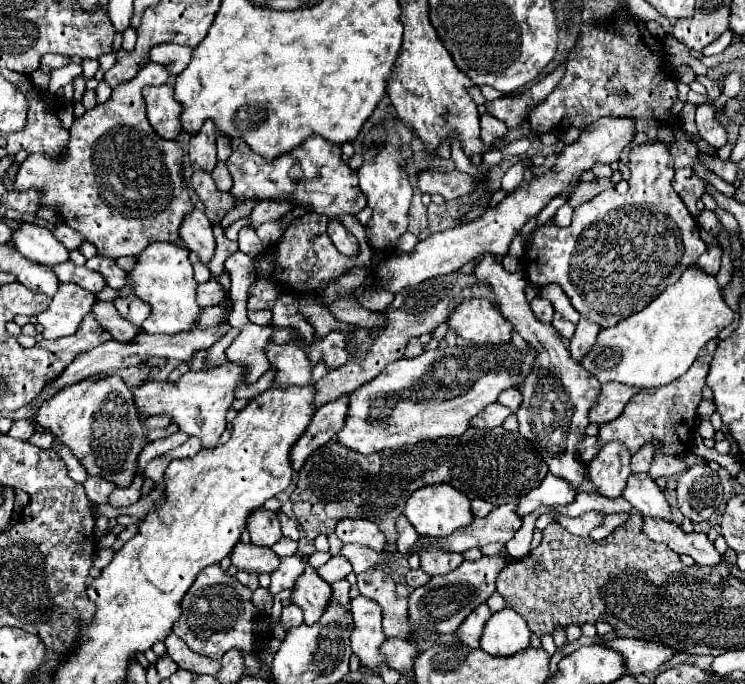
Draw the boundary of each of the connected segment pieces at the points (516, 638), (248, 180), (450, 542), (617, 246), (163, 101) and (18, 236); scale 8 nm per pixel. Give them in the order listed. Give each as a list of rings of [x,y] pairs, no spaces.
[[[501,609],[487,621],[479,643],[489,655],[513,655],[527,649],[529,637],[531,631],[525,619],[513,609]]]
[[[309,137],[303,145],[295,147],[291,153],[283,153],[283,157],[275,157],[275,161],[267,161],[259,157],[259,153],[251,153],[247,145],[239,139],[231,139],[231,157],[227,159],[227,169],[233,177],[231,193],[235,199],[247,201],[289,201],[291,207],[305,207],[315,213],[323,213],[329,217],[328,234],[333,245],[343,251],[345,255],[357,253],[357,239],[347,233],[339,215],[357,215],[365,205],[367,199],[355,181],[355,171],[341,161],[341,147],[323,141],[323,137]]]
[[[499,505],[487,517],[475,519],[469,527],[457,529],[453,535],[439,539],[439,543],[449,549],[463,553],[471,547],[483,547],[493,541],[509,541],[513,533],[521,527],[521,517],[515,513],[515,505]]]
[[[663,143],[637,145],[631,155],[631,179],[629,191],[619,195],[615,189],[607,189],[591,201],[573,209],[573,221],[569,227],[559,227],[553,221],[539,225],[521,257],[521,267],[533,287],[559,285],[569,297],[571,305],[581,317],[597,323],[601,329],[615,327],[615,323],[639,313],[655,297],[659,297],[667,285],[675,283],[689,263],[695,263],[707,249],[699,237],[697,223],[689,215],[683,201],[671,187],[673,181],[673,157]]]
[[[171,85],[161,87],[145,87],[143,97],[147,103],[147,119],[151,127],[159,133],[163,139],[177,139],[181,133],[181,113],[183,105],[175,99]]]
[[[21,223],[11,231],[11,243],[29,261],[53,267],[69,259],[69,251],[53,237],[47,227],[37,223]]]

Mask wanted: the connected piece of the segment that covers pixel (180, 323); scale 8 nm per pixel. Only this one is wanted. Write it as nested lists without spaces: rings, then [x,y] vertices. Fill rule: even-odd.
[[[151,243],[143,253],[137,255],[135,269],[127,275],[129,283],[135,287],[135,295],[151,305],[151,315],[143,321],[141,329],[149,335],[177,335],[181,331],[191,331],[199,323],[199,313],[203,307],[197,303],[197,281],[193,277],[193,267],[189,261],[189,251],[177,247],[175,243]]]

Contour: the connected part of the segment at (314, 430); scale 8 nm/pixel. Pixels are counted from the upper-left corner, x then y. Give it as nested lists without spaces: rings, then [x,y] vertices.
[[[343,395],[335,401],[329,401],[327,405],[321,405],[313,417],[313,421],[307,427],[307,433],[293,445],[291,449],[291,461],[293,469],[299,471],[305,459],[325,443],[337,437],[339,429],[345,425],[347,417],[347,405],[349,405],[349,395]]]

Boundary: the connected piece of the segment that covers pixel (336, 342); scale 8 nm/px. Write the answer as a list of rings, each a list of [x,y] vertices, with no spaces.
[[[333,331],[333,333],[329,333],[325,339],[315,337],[313,345],[311,345],[311,347],[305,347],[305,345],[303,345],[303,349],[305,349],[307,357],[309,357],[313,363],[317,363],[321,357],[325,357],[327,369],[335,369],[335,367],[347,363],[347,359],[349,359],[349,355],[347,355],[347,351],[345,351],[345,341],[347,341],[347,339],[345,339],[343,333]]]

